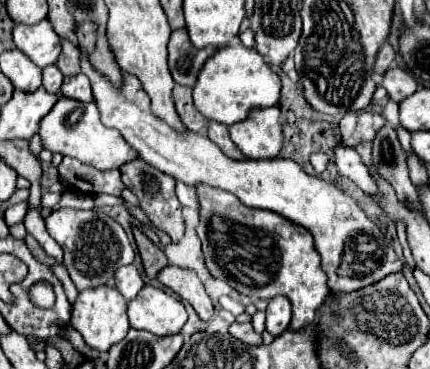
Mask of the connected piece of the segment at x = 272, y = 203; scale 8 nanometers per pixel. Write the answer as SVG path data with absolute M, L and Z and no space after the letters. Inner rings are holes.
M88 20L78 24L76 36L82 58L80 68L82 74L86 74L92 82L94 102L100 110L102 124L116 128L142 160L188 186L208 184L212 188L226 190L238 196L244 206L278 212L284 218L308 228L314 236L316 250L322 256L322 270L328 274L328 286L334 292L358 290L382 280L386 274L400 272L402 262L396 258L390 240L384 238L382 230L358 208L350 196L316 176L308 176L294 160L232 160L206 136L194 132L176 132L150 112L150 98L144 94L136 76L120 70L122 84L114 84L92 66L90 54L98 42L96 22ZM348 250L354 250L352 264L344 264Z

